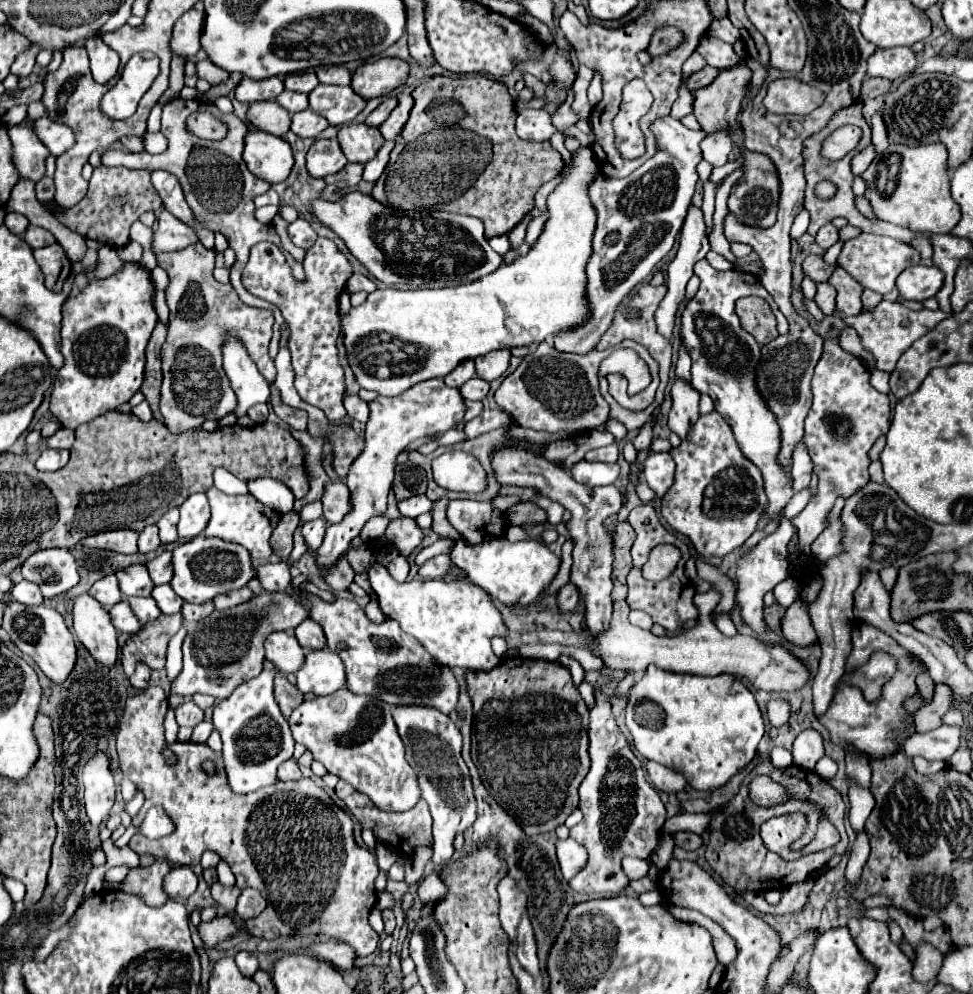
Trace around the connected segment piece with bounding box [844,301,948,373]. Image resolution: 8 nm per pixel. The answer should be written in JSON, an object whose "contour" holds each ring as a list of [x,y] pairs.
{"contour":[[[882,301],[878,303],[874,309],[870,311],[862,311],[860,315],[852,315],[846,317],[844,323],[848,327],[854,327],[860,337],[862,337],[862,345],[876,357],[876,367],[880,371],[892,373],[896,361],[900,359],[900,355],[922,335],[926,335],[930,329],[934,329],[942,319],[946,319],[948,313],[944,311],[910,311],[906,309],[902,303],[890,303],[890,301]]]}

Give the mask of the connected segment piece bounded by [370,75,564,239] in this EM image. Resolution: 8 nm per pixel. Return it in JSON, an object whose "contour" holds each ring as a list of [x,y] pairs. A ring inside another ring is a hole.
{"contour":[[[436,75],[436,77],[432,77],[432,79],[428,79],[428,81],[424,81],[424,83],[420,83],[418,87],[414,87],[414,91],[412,91],[412,97],[414,97],[414,107],[412,107],[412,113],[410,113],[410,119],[408,119],[408,125],[404,125],[404,129],[402,129],[402,133],[400,133],[400,137],[396,139],[396,145],[394,145],[394,149],[392,149],[392,153],[390,153],[390,163],[388,163],[388,167],[386,167],[386,171],[380,175],[380,179],[376,181],[376,185],[374,185],[374,189],[370,191],[370,195],[372,195],[372,199],[376,199],[376,201],[380,201],[382,205],[388,205],[388,207],[394,207],[394,209],[404,209],[404,211],[418,211],[418,209],[428,209],[428,211],[450,211],[450,213],[462,213],[462,215],[472,215],[472,217],[478,217],[482,223],[484,223],[484,229],[486,229],[486,237],[490,239],[490,237],[496,237],[496,235],[506,235],[506,233],[510,233],[512,229],[514,229],[514,225],[516,223],[520,223],[526,215],[528,215],[528,211],[534,207],[534,195],[536,195],[536,191],[538,191],[538,187],[540,185],[544,185],[546,181],[550,181],[550,179],[554,179],[554,177],[558,177],[560,175],[560,171],[564,169],[564,161],[562,161],[562,155],[552,147],[552,143],[550,141],[540,141],[540,143],[536,143],[536,141],[522,141],[520,137],[516,137],[516,131],[514,131],[514,119],[516,119],[516,109],[514,109],[514,99],[508,95],[508,89],[506,89],[506,85],[502,85],[502,83],[498,83],[498,81],[494,81],[494,79],[486,79],[486,77],[482,77],[482,75],[474,75],[474,77],[460,77],[460,79],[450,79],[450,77],[442,77],[442,75]],[[444,135],[456,135],[458,139],[458,143],[454,145],[454,143],[448,143],[446,139],[444,139]],[[466,171],[472,171],[470,175],[472,177],[476,177],[476,179],[472,179],[470,183],[466,181]]]}

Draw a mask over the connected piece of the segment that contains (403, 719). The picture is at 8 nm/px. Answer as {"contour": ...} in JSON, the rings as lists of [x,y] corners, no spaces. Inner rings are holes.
{"contour":[[[396,707],[394,721],[406,745],[406,761],[418,775],[422,797],[430,807],[434,819],[434,867],[446,865],[454,855],[454,837],[466,831],[476,821],[476,797],[468,767],[462,759],[462,733],[450,717],[430,707]]]}

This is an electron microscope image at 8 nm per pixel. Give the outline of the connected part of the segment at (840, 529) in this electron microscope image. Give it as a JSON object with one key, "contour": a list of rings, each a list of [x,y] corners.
{"contour":[[[832,511],[828,529],[824,529],[812,543],[812,555],[822,561],[832,559],[836,553],[840,553],[840,537],[844,537],[844,525],[840,525],[840,515]]]}

